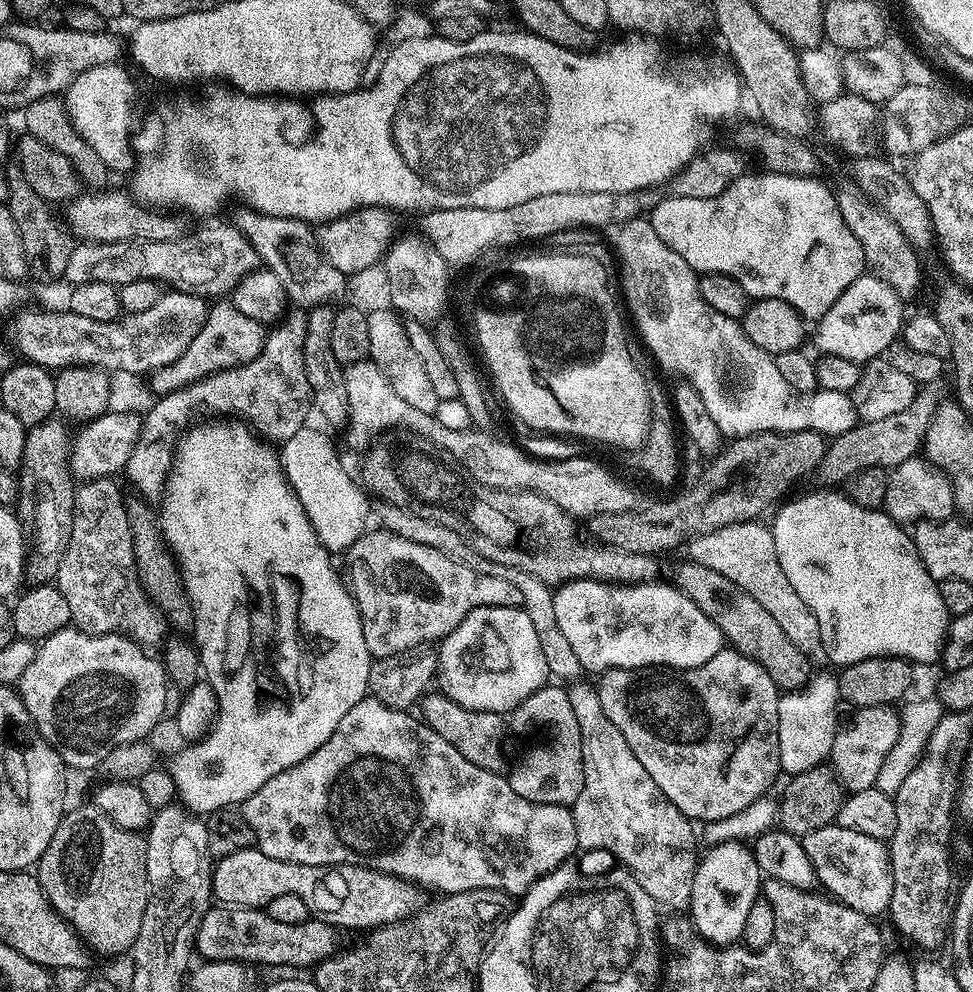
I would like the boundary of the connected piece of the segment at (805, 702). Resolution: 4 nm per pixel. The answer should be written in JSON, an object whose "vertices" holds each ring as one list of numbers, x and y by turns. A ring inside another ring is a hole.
{"vertices":[[813,675,804,689,781,695,778,702,778,750,781,773,789,777,797,776,825,763,831,757,834,738,838,731,836,704,840,703,840,682,835,675]]}

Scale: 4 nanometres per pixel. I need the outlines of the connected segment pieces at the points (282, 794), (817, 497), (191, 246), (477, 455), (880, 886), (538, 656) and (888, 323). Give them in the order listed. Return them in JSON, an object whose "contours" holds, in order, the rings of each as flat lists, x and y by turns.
{"contours":[[[369,694,364,697,362,702,358,702,358,706,353,706,344,715,342,722,338,722,338,730,334,730,334,734,330,734,330,738,326,742,322,742,322,746,318,746,318,750,314,750,314,754,310,754,310,758,302,758,302,762,290,766,290,770,282,770,282,774,274,774,274,778,270,778,270,782,266,782,266,786,258,786,258,790,254,790,254,794,250,794,250,798,244,800,242,811,246,822,250,822,250,830,254,830,256,847,259,848,260,852,270,858,278,858,282,862,298,862,302,866,361,864,364,868,373,868,403,880,411,880,414,884,426,890,427,888,437,888,437,893,440,894,465,892,466,890,478,890,479,888,493,888,494,890,502,890,513,898,527,892,531,888,532,883,553,872,559,864,567,864,573,859,572,855,578,852,578,845,576,843,576,831,574,830,574,818,572,817,571,807,562,804,536,804,532,800,527,800,518,794,514,794,514,786,510,786,507,775,491,772,490,770,482,770,482,766,474,766,474,762,466,762,466,758,462,758,462,754,458,754,458,750,454,750,454,746,450,746,450,742,446,742,446,738,442,738,442,734,434,734,434,730,430,730,428,724,421,722,415,715,412,717,412,714,411,711,402,708,388,708,382,702,378,702,375,696]],[[840,490,816,491,820,492,808,492,797,500,781,503,770,527,786,579,818,620,823,655,828,655,835,666,879,656,902,656,916,666,935,660,937,663,948,638,950,617,942,602,939,583,926,570,915,539,909,533,907,536,904,533,907,531,883,510,858,506]],[[204,222,201,228,196,228,192,233,181,234,175,236,172,240,123,240,122,242,98,242,97,244,90,244,87,242,80,242,73,247,70,260,67,263,67,270,65,272,65,279,70,280,71,285,85,284,86,282,106,282,107,284,122,285,126,282,138,282,138,278,146,278,147,280,155,280,161,286,167,286,169,289,178,292,194,292,198,296,205,298,220,298,225,294,231,293,233,288,238,286,238,282,242,282,242,278,246,278,246,274,256,271,258,265,261,263,260,256,256,253,254,246,242,234,242,230,238,230,235,223,228,222,228,224,212,224,216,222]],[[371,359,359,360,344,368,346,398,348,399,348,444,352,448,367,449,377,438,389,430,414,432,446,450,478,482,491,488,505,488,507,492,537,492,573,518,587,518,598,514,618,514,618,510,630,510,636,496,623,484,625,482,611,467,603,468,596,460,584,456,572,456,569,460,539,460,527,456,520,448,491,436,491,431,470,427,466,430,450,430,442,426,431,412,423,412,410,402,405,402,398,390,390,386,390,378,378,370]],[[834,823,806,834,802,843,816,871,816,879,829,897,873,918,888,912,894,894,894,874,885,841]],[[486,606,466,614,463,622,438,644,438,688,466,710,511,713,523,700,549,683,550,673,538,634,523,607]],[[865,274,850,282,842,298,838,298,838,302,826,310,826,314,815,325,814,340,816,336,816,344,823,355,837,355,838,358,846,358,863,366,869,360,883,357,897,343,906,321,904,308,905,301,894,294,886,282]]]}

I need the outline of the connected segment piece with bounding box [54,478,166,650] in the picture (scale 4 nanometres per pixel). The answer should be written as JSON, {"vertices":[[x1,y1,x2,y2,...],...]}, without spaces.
{"vertices":[[112,478,102,480,85,480,77,487,74,514,72,515,72,533,68,535,68,545,64,551,62,562,58,566,55,585,62,590,62,598,66,598,70,606,72,624,81,632,89,632,91,636,116,634,129,636,133,642,148,650,159,649,165,643,166,625,164,617,148,601,148,595,142,590,136,573,134,562,134,546,130,538,130,522,126,518,124,505,125,493,120,493,117,481]]}

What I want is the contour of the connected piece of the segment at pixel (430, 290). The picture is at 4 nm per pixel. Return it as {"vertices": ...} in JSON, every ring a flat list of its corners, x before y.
{"vertices":[[423,235,397,239,388,249,391,259,388,261,386,275,390,278,391,307,401,317,416,320,420,324,432,326,432,317,439,316,444,308,445,270,439,256,430,248,425,248,427,240]]}

